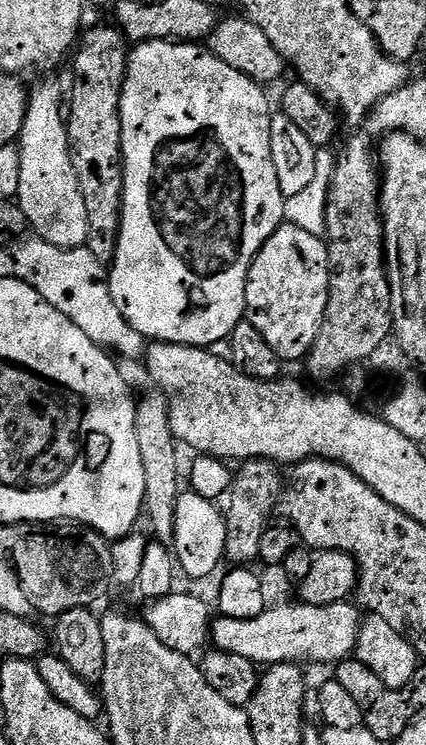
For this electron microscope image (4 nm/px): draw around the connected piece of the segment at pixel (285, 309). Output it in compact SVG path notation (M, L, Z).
M284 222L273 229L252 259L246 282L246 308L252 324L258 326L277 357L296 360L301 355L301 359L306 345L320 329L329 290L327 243L298 224Z

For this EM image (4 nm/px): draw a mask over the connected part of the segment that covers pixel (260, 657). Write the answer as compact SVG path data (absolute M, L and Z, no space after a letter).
M347 599L335 600L332 603L323 602L299 602L300 604L276 604L273 606L265 607L263 612L258 612L250 616L226 616L223 614L217 615L211 621L210 624L210 636L217 645L221 647L227 647L232 651L242 653L246 658L250 658L252 663L257 666L271 666L279 662L289 661L291 658L300 658L296 656L309 656L312 660L332 660L331 662L339 662L345 658L351 657L353 655L356 646L356 635L360 632L360 621L362 619L362 612L359 612L354 605L350 604Z

